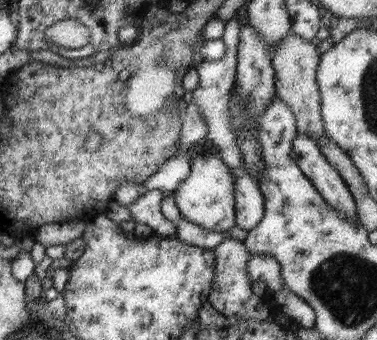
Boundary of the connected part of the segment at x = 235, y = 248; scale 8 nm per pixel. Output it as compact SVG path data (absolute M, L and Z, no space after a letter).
M229 237L212 250L215 252L215 277L213 277L211 291L207 295L209 303L225 317L273 322L275 310L268 305L264 296L258 295L256 286L248 279L247 260L251 253L247 250L244 241Z

